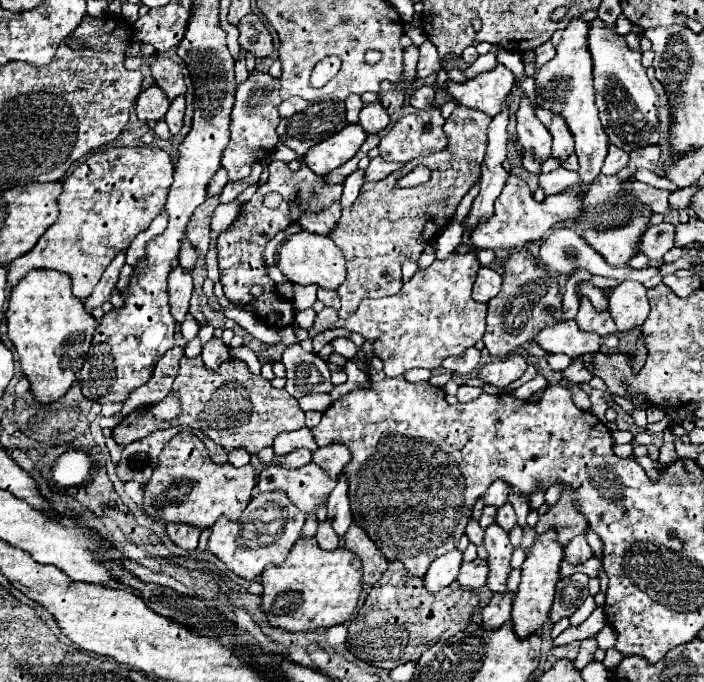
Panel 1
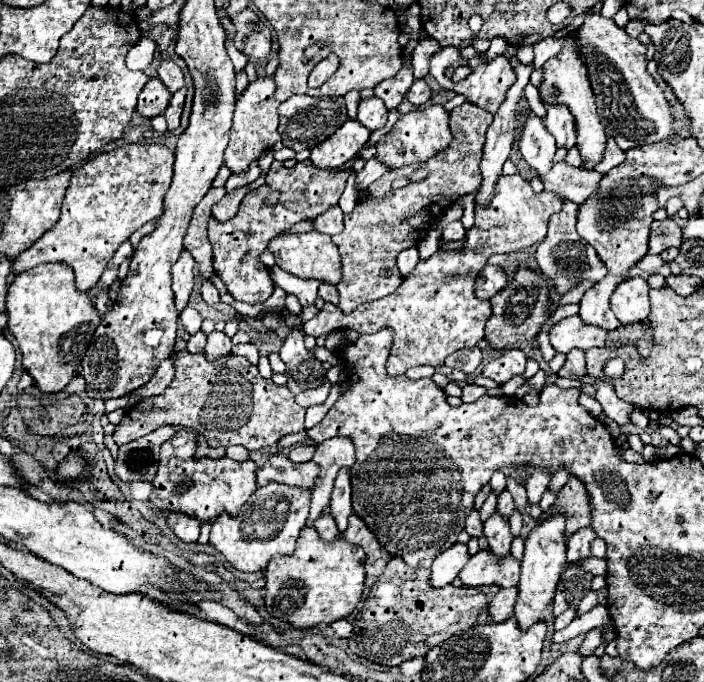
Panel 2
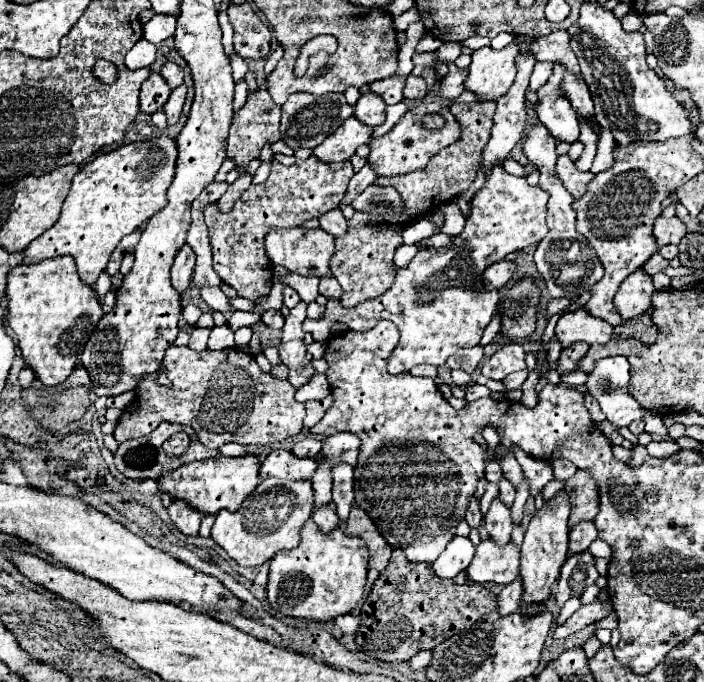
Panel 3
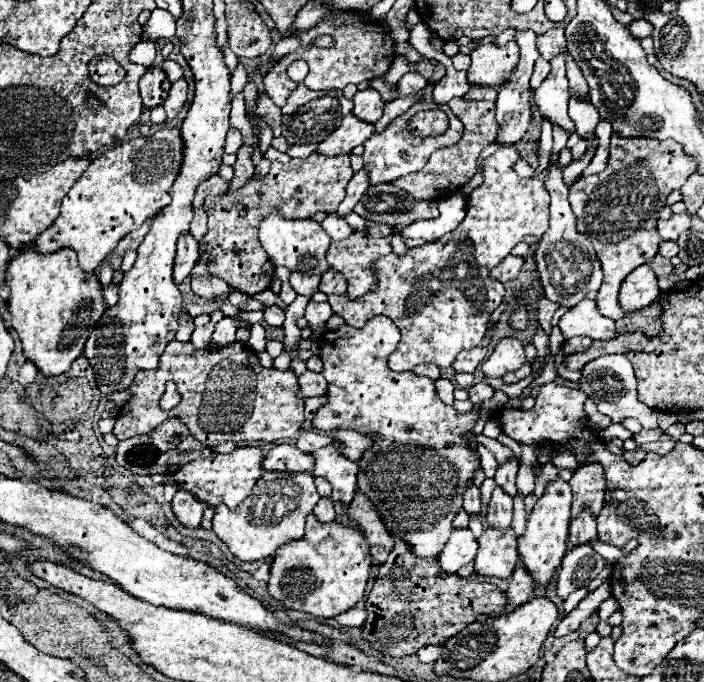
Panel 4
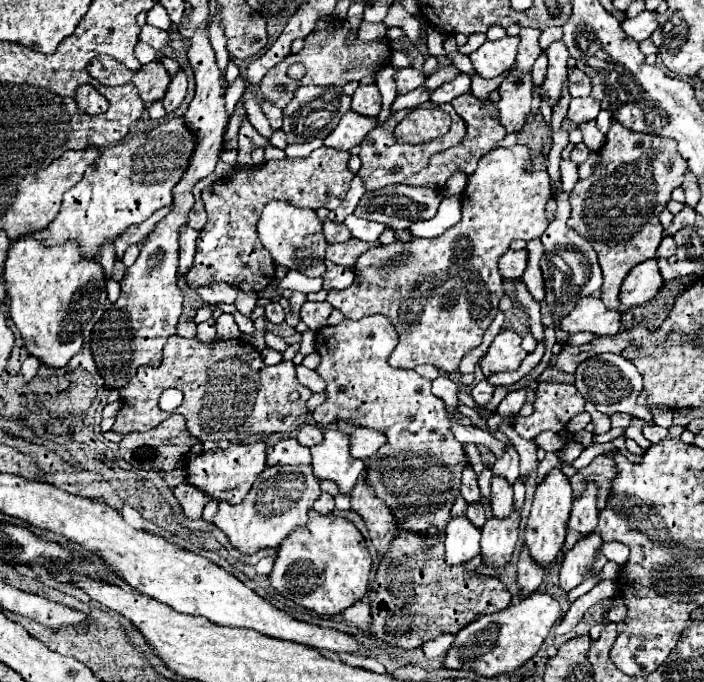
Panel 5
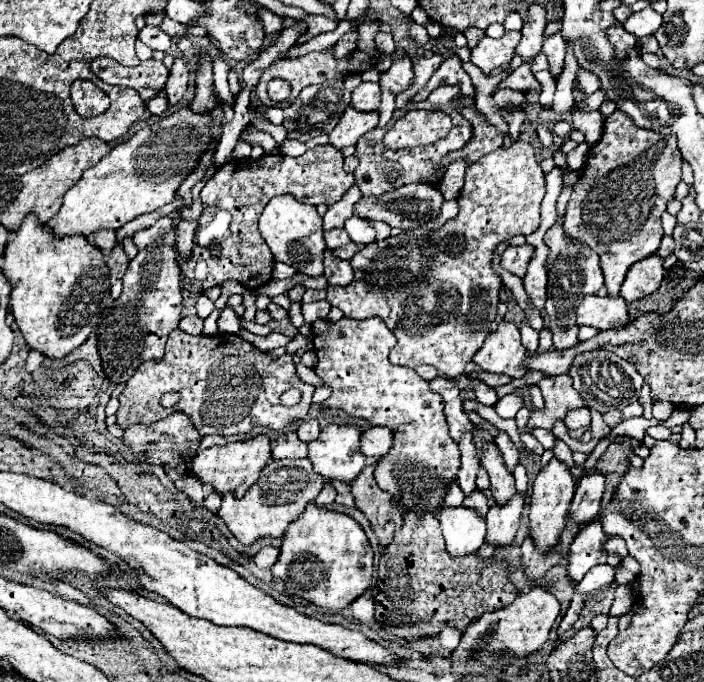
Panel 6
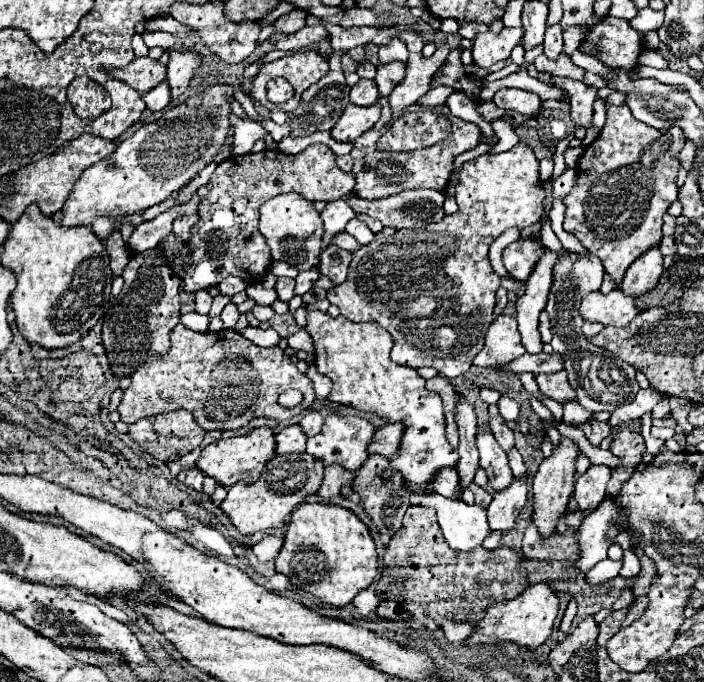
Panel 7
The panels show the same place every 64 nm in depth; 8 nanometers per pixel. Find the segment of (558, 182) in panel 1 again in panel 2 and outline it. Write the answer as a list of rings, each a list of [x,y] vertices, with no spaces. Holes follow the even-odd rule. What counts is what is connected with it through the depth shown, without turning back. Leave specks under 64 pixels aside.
[[[562,160],[554,164],[546,176],[542,176],[542,182],[544,182],[544,190],[566,196],[576,204],[582,204],[596,190],[596,184],[600,182],[600,174],[594,170],[574,168]]]

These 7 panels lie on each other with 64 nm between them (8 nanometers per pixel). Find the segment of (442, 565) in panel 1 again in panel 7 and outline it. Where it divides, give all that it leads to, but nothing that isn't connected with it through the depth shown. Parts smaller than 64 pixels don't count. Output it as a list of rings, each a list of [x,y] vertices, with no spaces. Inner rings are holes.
[[[438,492],[412,494],[410,505],[432,506],[438,512],[438,524],[446,542],[454,550],[472,550],[484,542],[490,534],[486,508],[478,504],[466,504],[462,500],[450,500]]]

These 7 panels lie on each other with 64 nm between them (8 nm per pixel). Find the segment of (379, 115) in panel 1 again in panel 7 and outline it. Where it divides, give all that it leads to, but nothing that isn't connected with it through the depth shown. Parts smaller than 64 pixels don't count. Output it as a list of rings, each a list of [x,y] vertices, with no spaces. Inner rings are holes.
[[[360,80],[350,90],[350,102],[356,106],[370,106],[378,100],[378,88],[374,80]]]

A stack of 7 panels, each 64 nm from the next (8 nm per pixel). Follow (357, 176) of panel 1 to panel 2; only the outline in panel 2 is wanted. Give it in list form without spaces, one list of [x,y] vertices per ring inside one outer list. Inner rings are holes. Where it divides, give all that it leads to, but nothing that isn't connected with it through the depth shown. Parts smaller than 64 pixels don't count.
[[[354,174],[350,176],[350,182],[346,184],[346,190],[344,190],[344,194],[342,194],[340,202],[338,202],[338,206],[342,208],[344,214],[350,214],[354,210],[354,206],[356,206],[356,190],[352,188],[352,180],[354,180]]]

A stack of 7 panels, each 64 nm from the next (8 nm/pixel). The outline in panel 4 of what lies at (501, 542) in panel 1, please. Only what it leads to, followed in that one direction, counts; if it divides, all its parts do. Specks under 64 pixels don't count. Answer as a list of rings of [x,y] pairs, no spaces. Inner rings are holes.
[[[502,486],[494,488],[494,494],[488,504],[488,524],[498,528],[508,528],[512,522],[512,496],[504,492]]]

